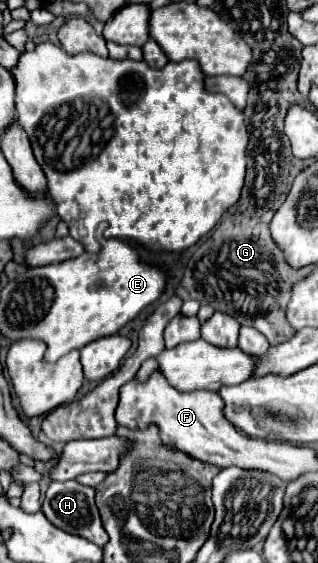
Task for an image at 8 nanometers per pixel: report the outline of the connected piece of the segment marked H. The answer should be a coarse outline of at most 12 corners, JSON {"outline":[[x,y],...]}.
{"outline":[[51,482],[43,514],[57,528],[105,546],[95,490]]}

